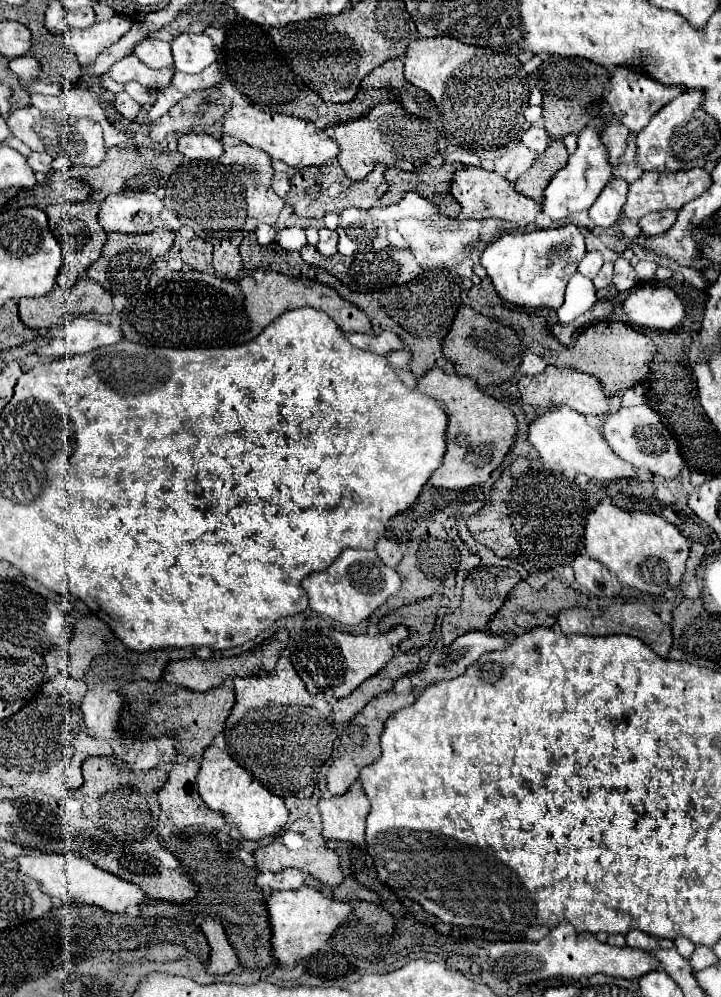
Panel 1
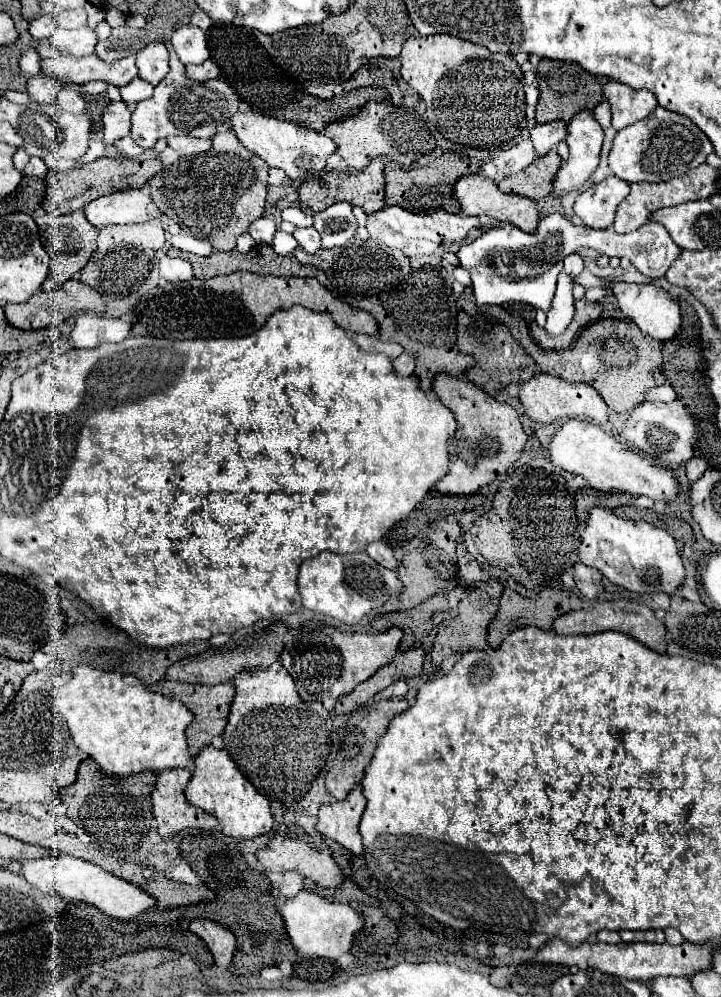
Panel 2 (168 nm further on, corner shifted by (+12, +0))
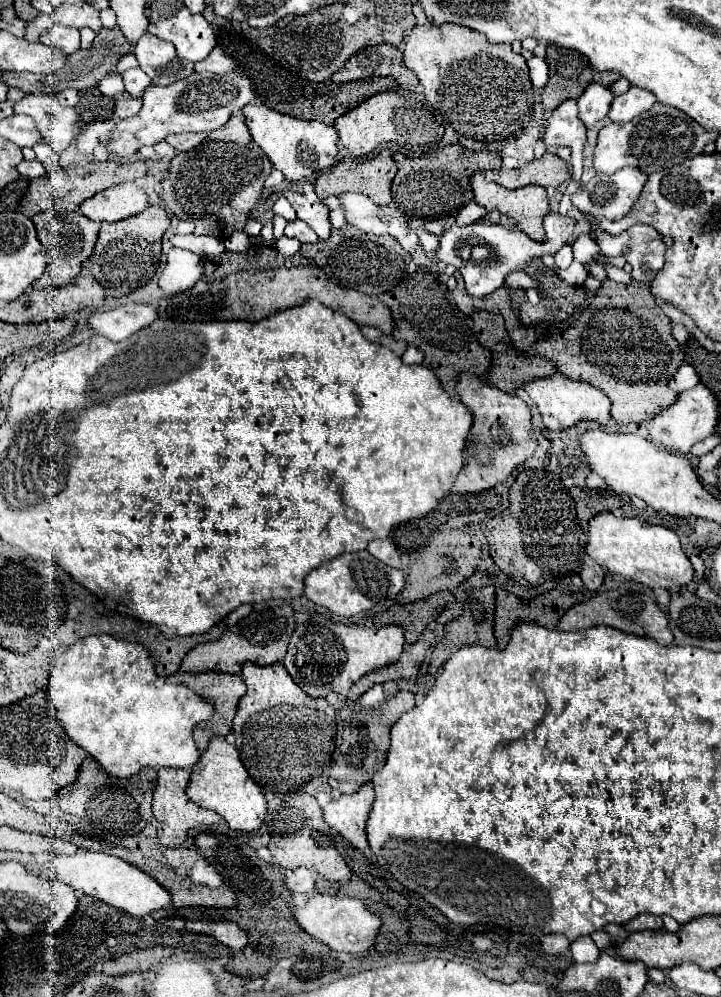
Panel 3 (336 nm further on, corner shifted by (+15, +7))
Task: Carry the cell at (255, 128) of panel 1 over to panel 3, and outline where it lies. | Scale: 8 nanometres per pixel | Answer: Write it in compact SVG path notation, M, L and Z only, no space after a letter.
M255 103L245 105L243 115L245 115L245 125L249 127L251 137L265 151L273 167L285 175L285 179L289 181L313 179L315 175L333 167L335 155L337 155L337 137L339 137L335 127L319 121L305 121L305 119L297 119L277 111L269 111Z

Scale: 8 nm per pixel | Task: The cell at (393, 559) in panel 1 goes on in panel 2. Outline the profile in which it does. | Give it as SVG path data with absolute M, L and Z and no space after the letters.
M384 538L378 540L378 542L368 544L366 552L368 552L370 558L374 558L380 566L386 566L388 570L394 570L394 572L396 572L398 566L400 566L400 562L398 562L396 556L394 556L394 550L388 546L388 542L386 542Z

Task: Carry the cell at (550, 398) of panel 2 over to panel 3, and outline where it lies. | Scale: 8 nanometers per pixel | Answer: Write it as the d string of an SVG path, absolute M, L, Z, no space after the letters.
M559 371L549 377L533 379L533 381L525 383L523 387L529 393L529 397L533 399L533 403L537 405L543 425L547 429L567 429L581 419L591 419L591 421L597 421L599 425L605 425L611 419L611 415L609 415L611 401L601 389L597 389L585 381L573 381Z

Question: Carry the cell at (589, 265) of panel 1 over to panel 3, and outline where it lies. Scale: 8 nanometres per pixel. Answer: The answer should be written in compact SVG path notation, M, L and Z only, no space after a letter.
M563 245L563 247L555 253L555 261L557 261L557 265L559 265L561 269L569 267L569 265L571 265L571 261L573 261L573 251L571 251L571 245Z

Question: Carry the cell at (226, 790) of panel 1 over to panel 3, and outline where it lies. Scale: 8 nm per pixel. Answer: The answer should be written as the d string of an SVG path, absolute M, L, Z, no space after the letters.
M213 737L209 741L209 747L205 753L201 753L201 759L191 771L191 779L187 785L187 795L193 803L205 809L213 809L219 813L227 825L235 831L251 831L259 829L263 823L263 817L267 813L267 803L263 799L261 787L253 783L249 773L245 771L239 753L233 745L229 745L223 737Z

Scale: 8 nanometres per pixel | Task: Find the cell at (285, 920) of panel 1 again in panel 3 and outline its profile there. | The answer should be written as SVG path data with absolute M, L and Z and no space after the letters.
M313 893L311 899L293 911L299 927L311 937L319 939L327 947L339 953L359 953L367 951L373 945L373 939L381 927L381 919L367 911L367 907L353 897L331 897L323 893Z

